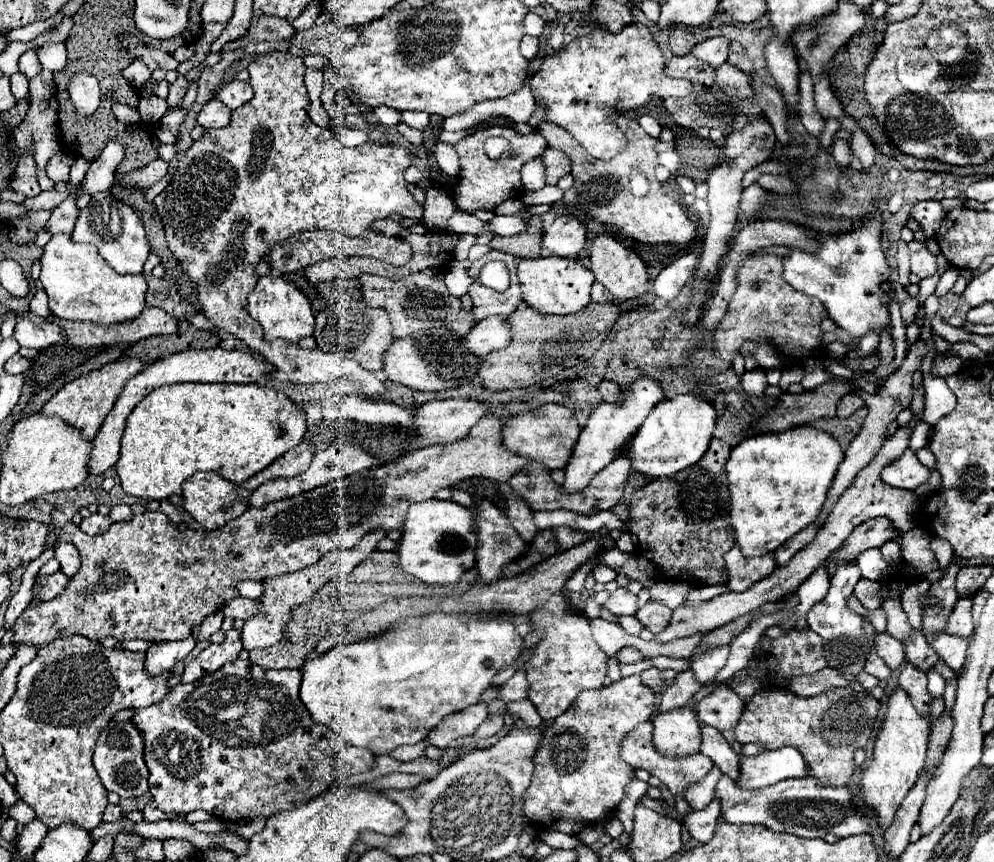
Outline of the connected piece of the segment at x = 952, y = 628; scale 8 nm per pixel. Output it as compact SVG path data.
M960 599L954 607L954 611L950 613L944 633L948 635L958 635L958 637L970 637L974 633L974 623L972 623L972 601L970 599Z

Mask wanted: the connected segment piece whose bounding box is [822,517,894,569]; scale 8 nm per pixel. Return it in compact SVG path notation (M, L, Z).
M886 517L870 519L868 523L862 523L860 527L856 527L852 535L842 543L842 547L832 551L832 555L822 565L828 569L830 565L856 561L862 551L872 549L872 547L882 547L890 539L894 539L892 521L888 521Z

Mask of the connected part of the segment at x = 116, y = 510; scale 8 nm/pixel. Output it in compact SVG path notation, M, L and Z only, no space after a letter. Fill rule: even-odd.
M114 505L110 511L112 521L128 521L132 517L132 509L128 505Z

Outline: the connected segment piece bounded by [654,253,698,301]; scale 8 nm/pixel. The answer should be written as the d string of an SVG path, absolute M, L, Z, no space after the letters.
M694 253L676 259L654 279L654 293L666 301L672 301L690 279L696 265L698 265L698 257Z

